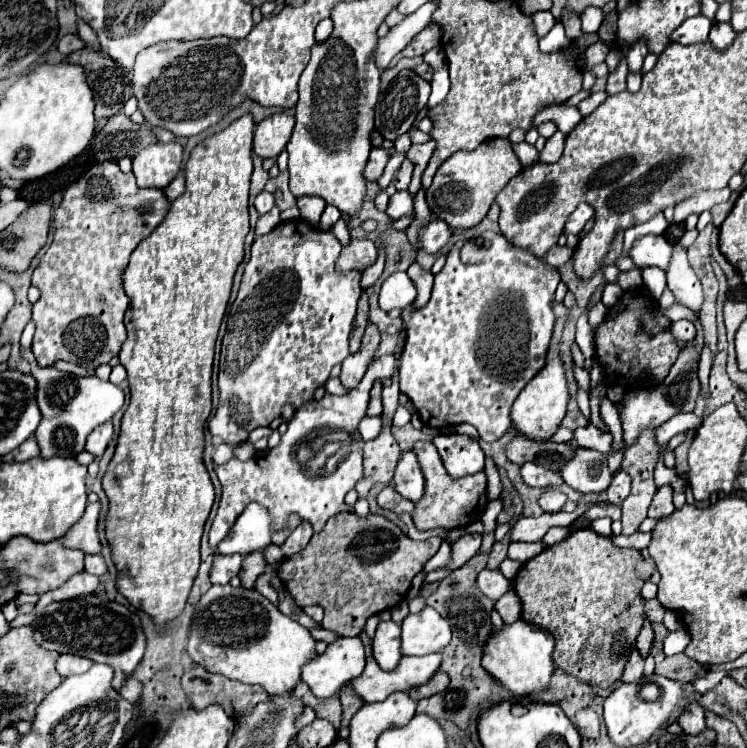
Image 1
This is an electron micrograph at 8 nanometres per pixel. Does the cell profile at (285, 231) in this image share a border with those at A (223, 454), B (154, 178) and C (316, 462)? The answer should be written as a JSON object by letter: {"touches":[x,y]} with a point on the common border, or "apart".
{"A":{"touches":[227,443]},"B":"apart","C":{"touches":[304,403]}}

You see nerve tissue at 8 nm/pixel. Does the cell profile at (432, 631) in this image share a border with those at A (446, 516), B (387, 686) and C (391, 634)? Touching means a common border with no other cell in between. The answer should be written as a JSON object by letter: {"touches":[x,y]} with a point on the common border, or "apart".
{"A":"apart","B":{"touches":[422,655]},"C":{"touches":[400,641]}}

